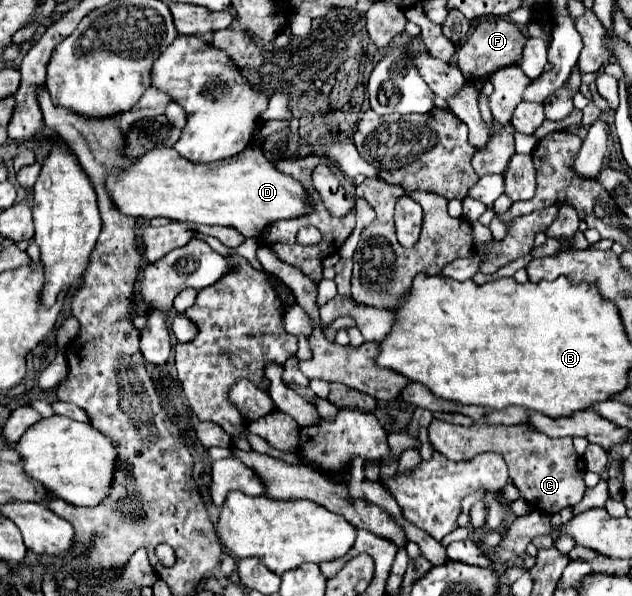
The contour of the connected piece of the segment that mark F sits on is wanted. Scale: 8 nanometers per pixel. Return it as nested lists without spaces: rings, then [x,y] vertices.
[[[503,18],[483,20],[483,22],[477,24],[475,32],[465,42],[465,46],[461,46],[457,50],[457,62],[459,62],[459,68],[461,68],[463,76],[467,78],[467,82],[487,80],[497,70],[501,70],[505,66],[511,66],[511,64],[519,64],[523,44],[525,44],[525,36],[521,34],[521,30],[513,22],[503,20]]]

